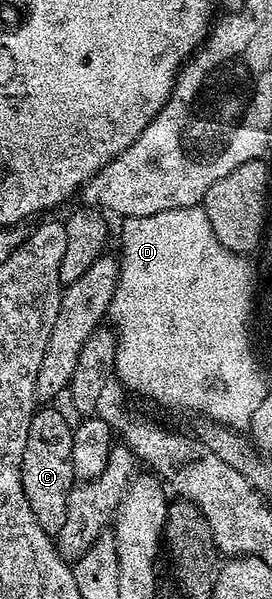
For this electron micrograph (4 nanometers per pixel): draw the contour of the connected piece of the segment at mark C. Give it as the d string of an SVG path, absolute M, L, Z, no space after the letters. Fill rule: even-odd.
M40 406L35 409L30 430L26 434L26 450L22 450L22 490L38 526L49 536L59 537L62 526L66 526L68 517L68 499L77 483L74 474L74 462L70 453L73 425L54 406Z

